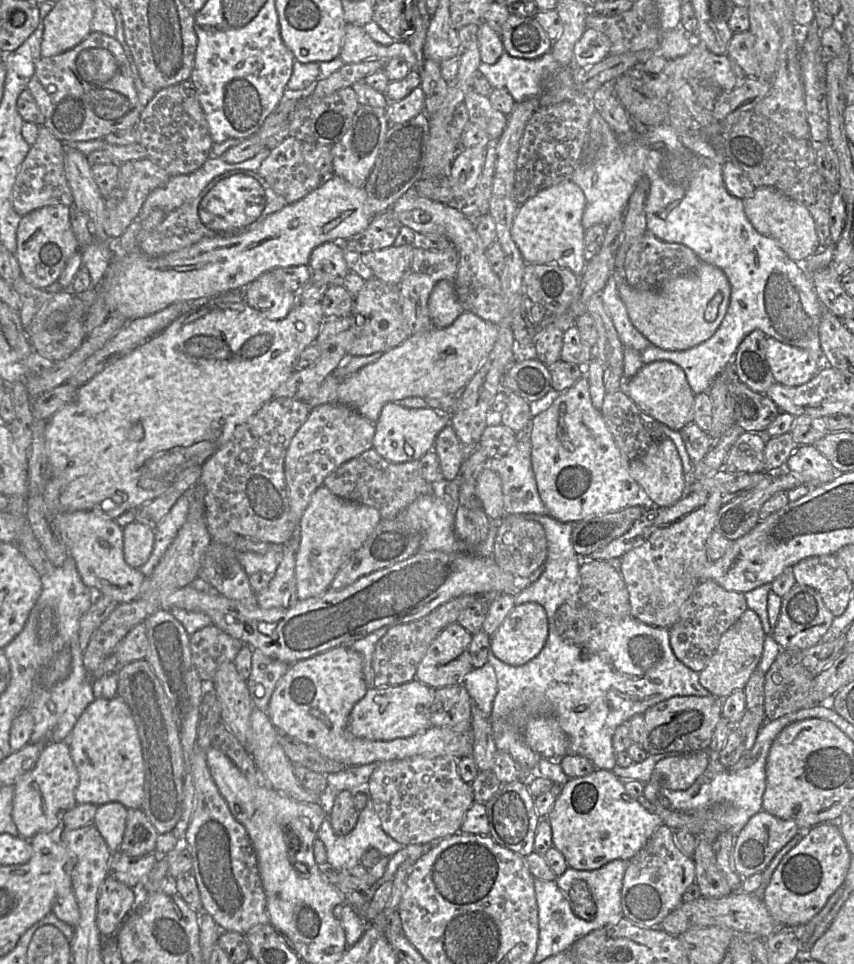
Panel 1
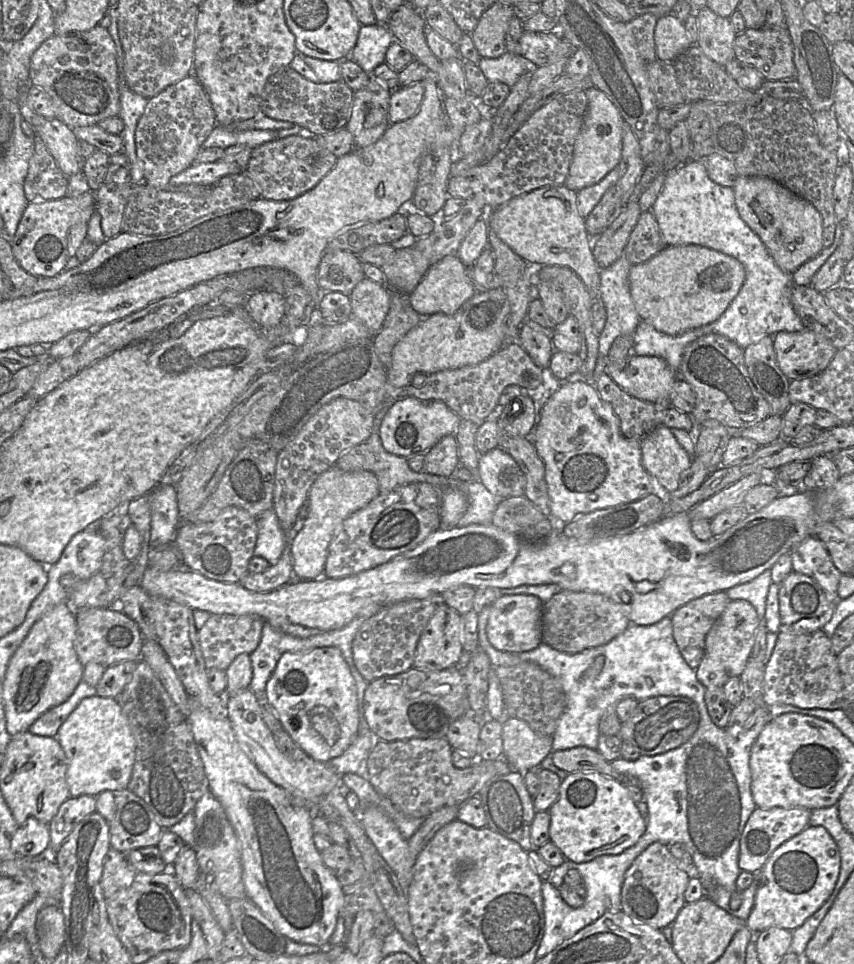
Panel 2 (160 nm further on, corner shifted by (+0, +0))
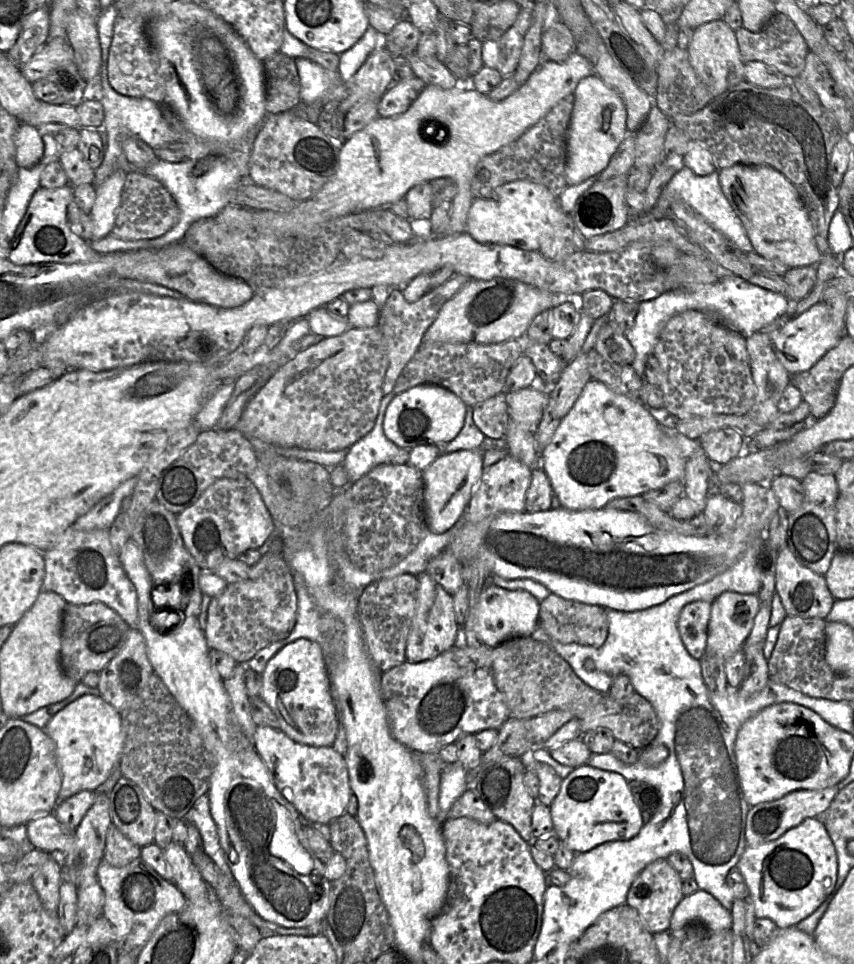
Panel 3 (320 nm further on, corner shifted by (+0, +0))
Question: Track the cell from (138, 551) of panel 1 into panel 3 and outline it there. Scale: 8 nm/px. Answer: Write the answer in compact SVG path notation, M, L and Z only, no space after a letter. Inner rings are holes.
M131 538L125 543L124 547L122 548L122 550L119 554L119 558L123 565L123 568L125 569L125 572L127 573L127 576L134 584L136 591L137 591L137 596L138 596L138 628L137 629L140 631L140 633L142 634L142 636L145 639L148 659L152 665L154 673L156 673L161 678L163 683L169 689L170 693L174 696L174 698L177 700L177 702L180 704L180 706L187 712L189 717L194 722L194 724L201 736L201 739L204 743L206 750L209 753L211 753L214 757L215 766L214 766L211 778L210 778L210 786L209 786L208 793L207 793L207 795L209 797L210 813L211 813L212 819L216 825L217 834L219 837L219 843L220 843L221 848L223 849L223 852L225 855L225 861L226 861L226 863L231 871L231 874L234 877L243 897L262 919L264 919L268 922L275 923L276 925L279 925L282 927L308 928L316 923L322 923L323 921L326 921L326 918L327 918L327 915L329 912L329 908L330 908L330 897L331 897L331 881L328 880L328 878L326 877L326 866L312 853L312 851L308 845L307 837L304 832L304 825L302 824L302 818L301 818L302 816L298 813L298 811L294 808L294 806L282 796L282 794L276 788L264 762L262 761L262 759L256 752L252 741L247 739L234 726L234 718L232 715L231 704L230 704L228 695L225 691L222 679L220 678L220 676L218 675L216 670L211 665L210 655L209 655L210 649L207 645L207 641L206 641L204 632L200 628L199 616L188 616L188 617L184 618L183 620L181 619L180 616L177 616L179 619L179 622L174 628L172 628L172 625L170 624L169 628L163 630L163 632L166 634L157 631L157 629L154 625L153 616L151 616L152 579L151 579L151 576L145 566L143 552L141 550L141 548Z

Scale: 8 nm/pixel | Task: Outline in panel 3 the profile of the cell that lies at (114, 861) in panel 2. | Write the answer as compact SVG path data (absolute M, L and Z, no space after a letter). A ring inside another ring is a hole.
M113 824L106 834L104 859L113 867L122 868L140 857L141 848L126 838Z

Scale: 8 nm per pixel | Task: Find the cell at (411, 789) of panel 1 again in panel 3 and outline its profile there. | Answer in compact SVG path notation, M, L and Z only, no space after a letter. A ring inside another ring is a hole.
M529 754L520 757L527 771L533 771L537 774L540 787L536 799L537 803L550 807L558 795L563 779L556 771L546 763L534 760Z

